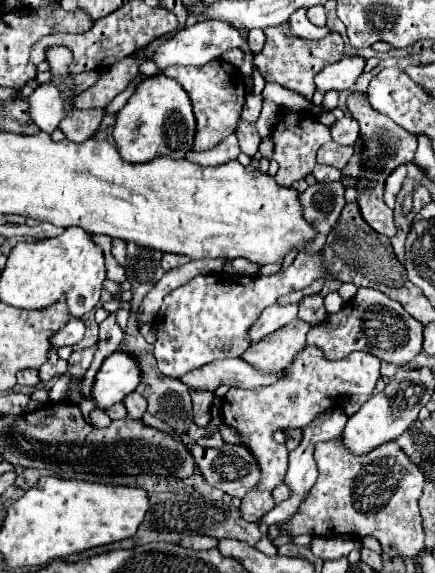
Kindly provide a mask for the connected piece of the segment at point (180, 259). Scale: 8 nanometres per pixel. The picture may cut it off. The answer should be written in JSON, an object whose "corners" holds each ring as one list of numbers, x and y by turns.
{"corners":[[165,253,163,255,163,261,161,261,161,267,165,271,169,269,175,269,175,267,181,267,183,263,189,263,189,259,185,255,173,255,173,253]]}

